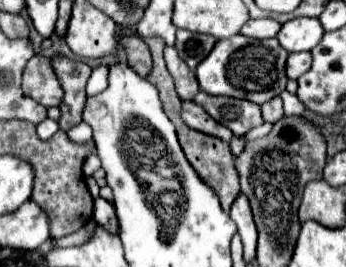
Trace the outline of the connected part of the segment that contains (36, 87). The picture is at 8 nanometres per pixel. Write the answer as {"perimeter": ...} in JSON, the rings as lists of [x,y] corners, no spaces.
{"perimeter":[[[35,55],[26,64],[22,90],[42,106],[58,106],[62,100],[60,82],[50,66],[50,58]]]}

